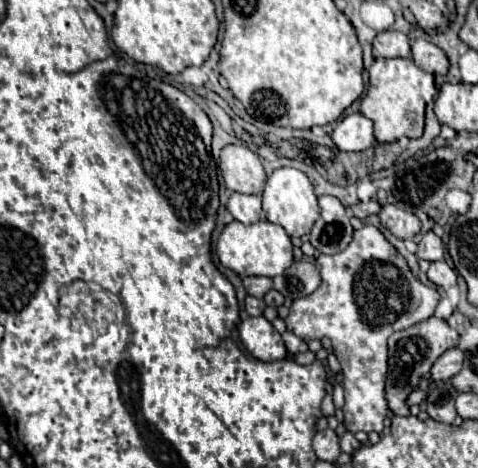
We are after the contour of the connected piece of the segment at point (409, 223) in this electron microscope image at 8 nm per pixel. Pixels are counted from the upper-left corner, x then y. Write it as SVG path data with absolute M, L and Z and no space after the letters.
M395 205L381 207L379 219L399 239L413 239L421 229L421 221L417 215L413 215L411 211L403 211Z

